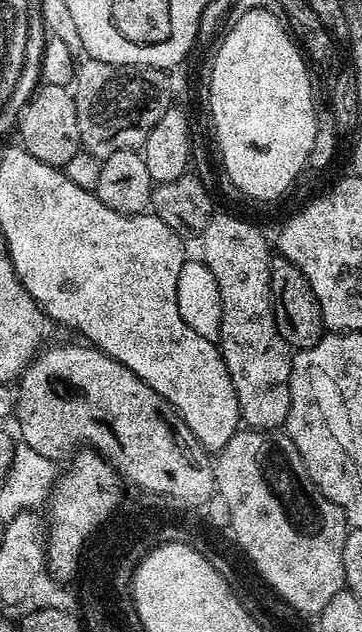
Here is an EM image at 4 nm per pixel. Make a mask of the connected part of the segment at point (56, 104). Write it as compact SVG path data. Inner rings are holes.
M42 83L34 96L24 105L18 115L16 134L18 133L20 146L36 161L44 161L48 165L62 169L82 146L80 141L80 125L76 125L76 101L70 87L48 85Z

